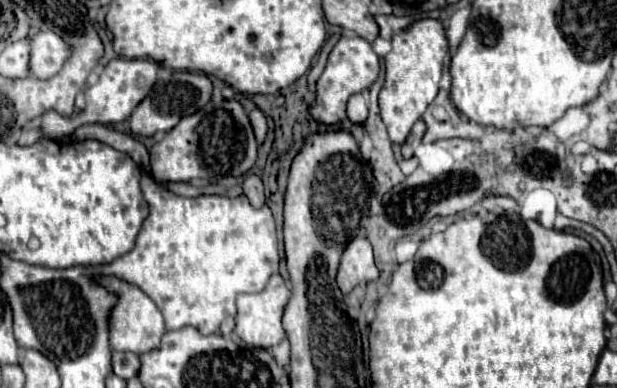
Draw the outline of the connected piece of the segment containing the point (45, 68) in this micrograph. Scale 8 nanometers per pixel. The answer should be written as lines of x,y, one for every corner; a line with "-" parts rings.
41,31
33,39
31,51
31,73
37,79
49,79
61,71
63,63
71,57
73,49
53,31

